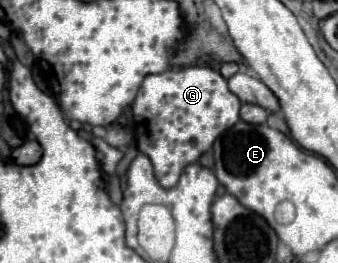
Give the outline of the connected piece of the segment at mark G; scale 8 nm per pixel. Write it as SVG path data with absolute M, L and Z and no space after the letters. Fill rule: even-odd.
M194 65L194 67L182 67L182 69L168 69L164 73L158 75L148 75L142 81L142 87L132 103L132 115L136 121L136 145L138 151L144 153L152 165L154 165L154 175L156 181L162 187L174 187L182 175L182 171L196 163L200 159L202 153L206 153L208 149L212 149L212 143L230 127L234 127L240 121L240 99L228 89L226 79L210 69L210 67L202 67L202 65Z

